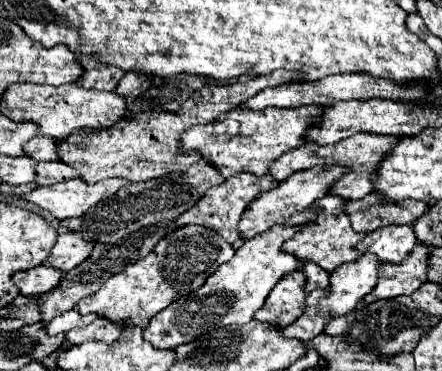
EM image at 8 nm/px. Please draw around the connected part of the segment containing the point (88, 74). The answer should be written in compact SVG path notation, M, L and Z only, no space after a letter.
M76 56L76 60L80 62L80 66L84 68L84 74L78 78L78 86L88 88L88 90L114 90L116 82L122 78L124 72L120 72L120 68L116 66L104 66L98 60L94 60L92 56Z

